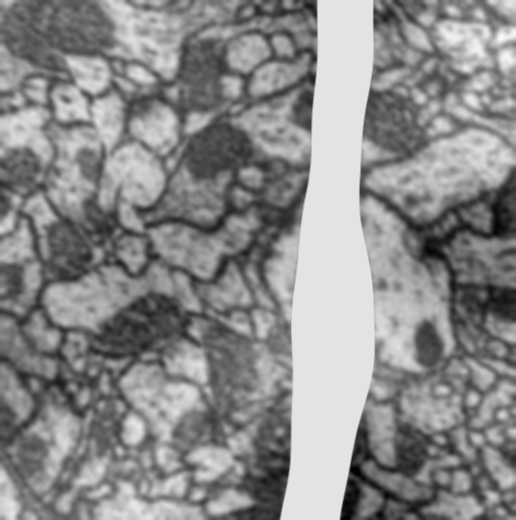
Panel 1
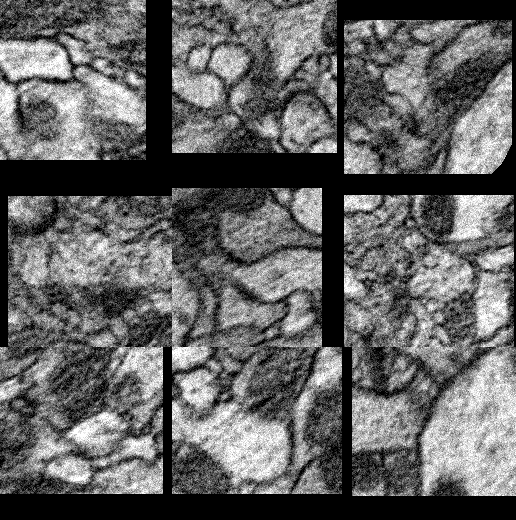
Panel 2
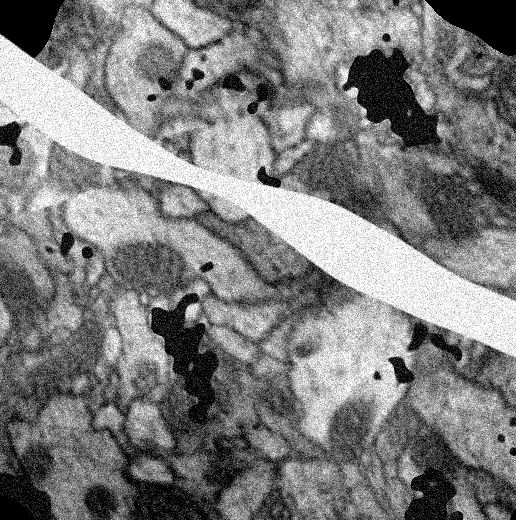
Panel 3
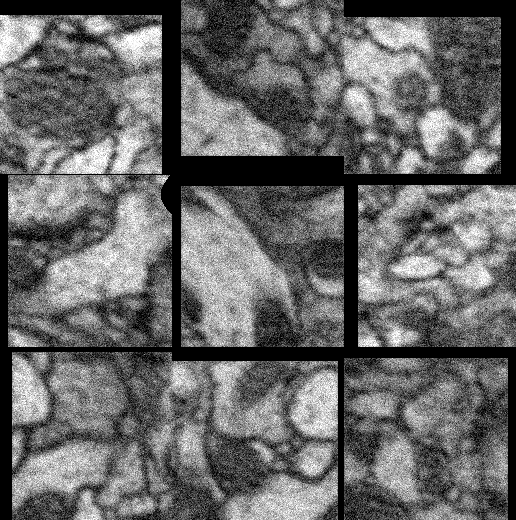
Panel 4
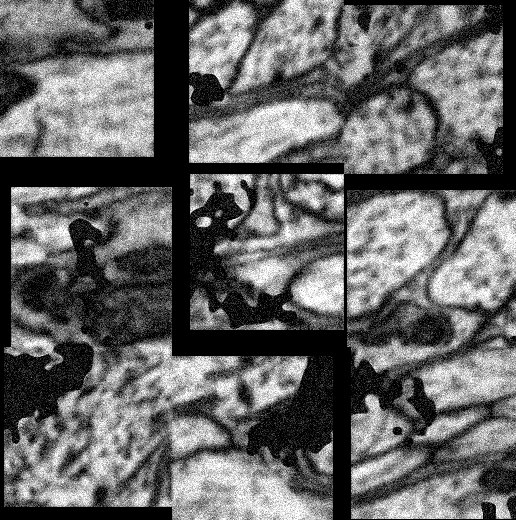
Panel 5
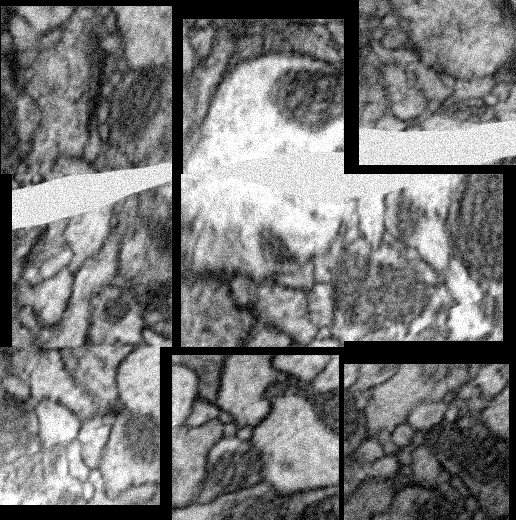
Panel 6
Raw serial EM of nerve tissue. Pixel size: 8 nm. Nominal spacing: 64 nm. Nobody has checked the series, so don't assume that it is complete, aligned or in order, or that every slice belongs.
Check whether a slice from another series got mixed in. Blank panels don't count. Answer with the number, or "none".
5

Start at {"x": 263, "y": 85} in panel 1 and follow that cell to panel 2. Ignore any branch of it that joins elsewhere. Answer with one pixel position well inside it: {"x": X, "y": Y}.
{"x": 208, "y": 91}

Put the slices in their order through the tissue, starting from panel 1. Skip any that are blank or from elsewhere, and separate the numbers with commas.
1, 2, 3, 4, 6

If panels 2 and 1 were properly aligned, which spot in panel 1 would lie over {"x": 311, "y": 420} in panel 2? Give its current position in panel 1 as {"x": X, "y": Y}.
{"x": 22, "y": 280}

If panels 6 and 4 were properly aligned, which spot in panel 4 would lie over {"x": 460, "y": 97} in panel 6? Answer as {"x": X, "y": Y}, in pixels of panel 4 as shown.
{"x": 447, "y": 463}

